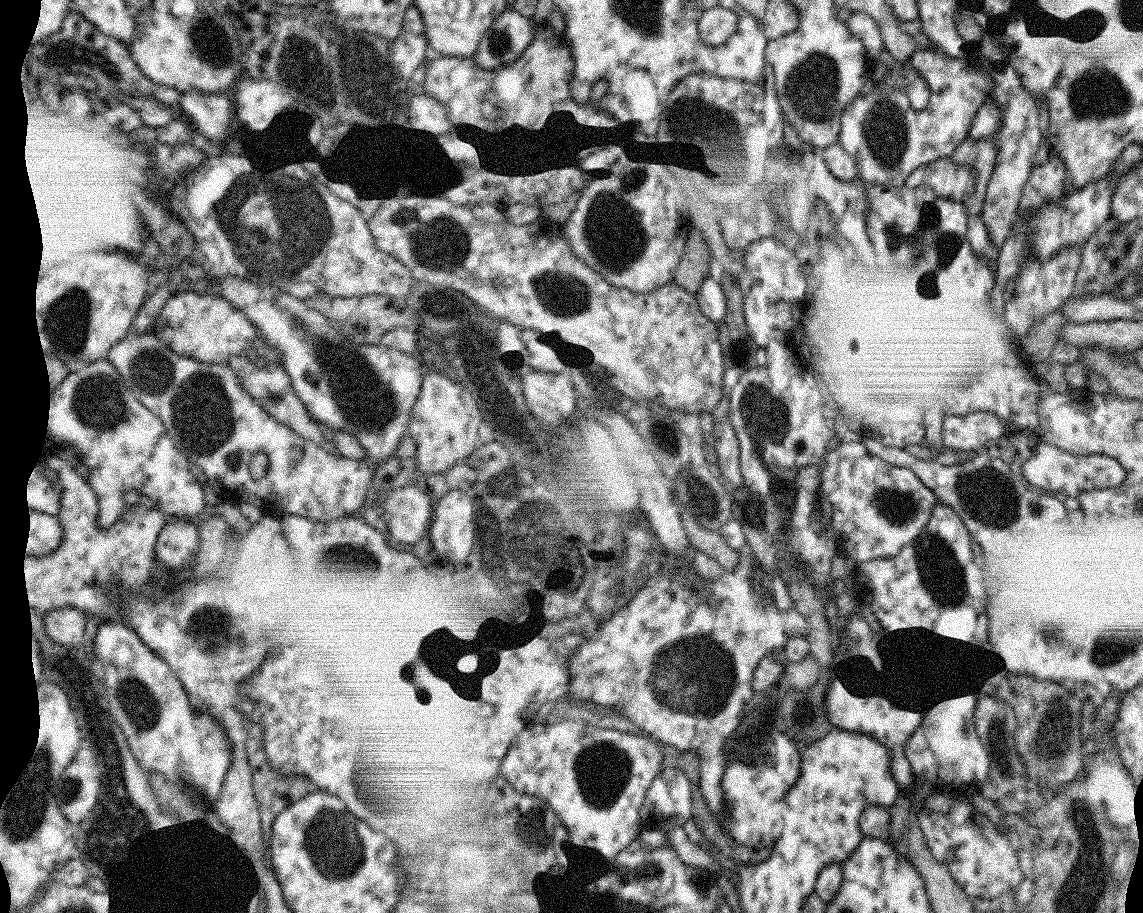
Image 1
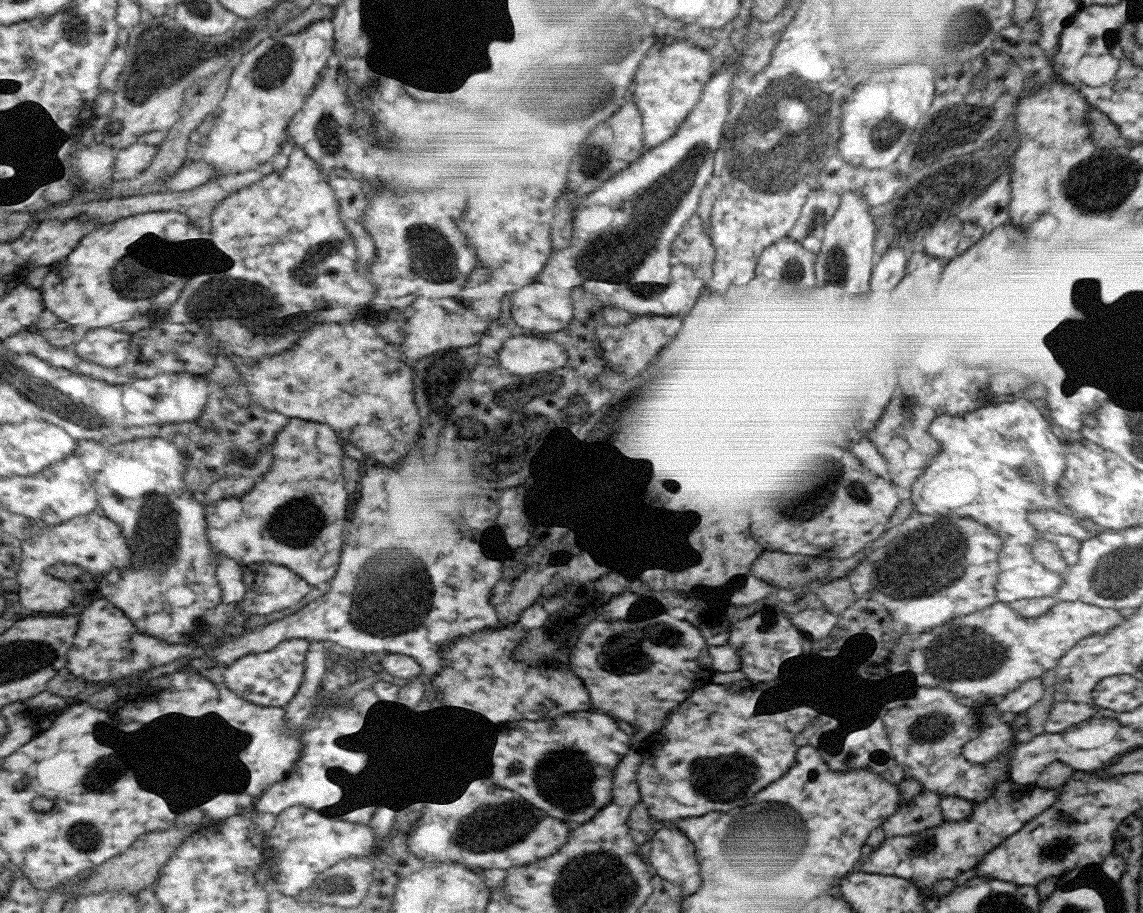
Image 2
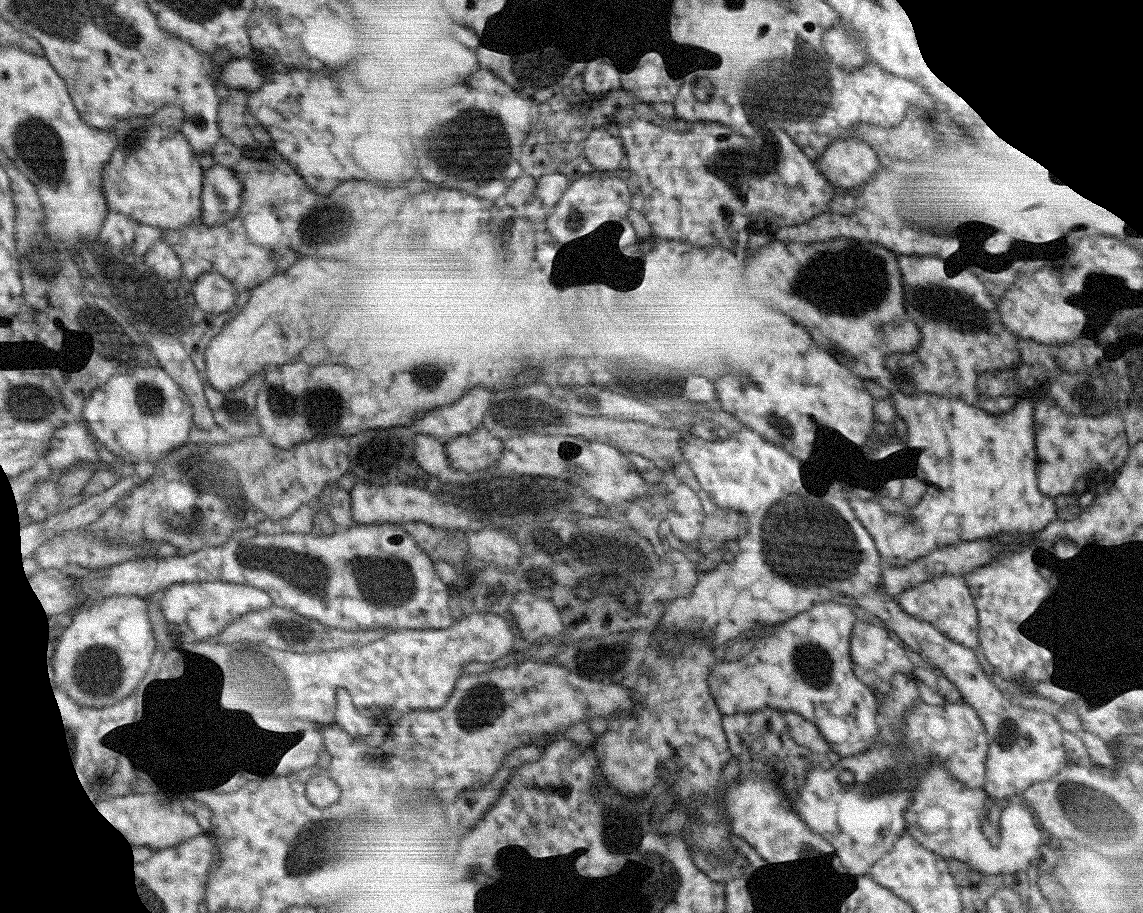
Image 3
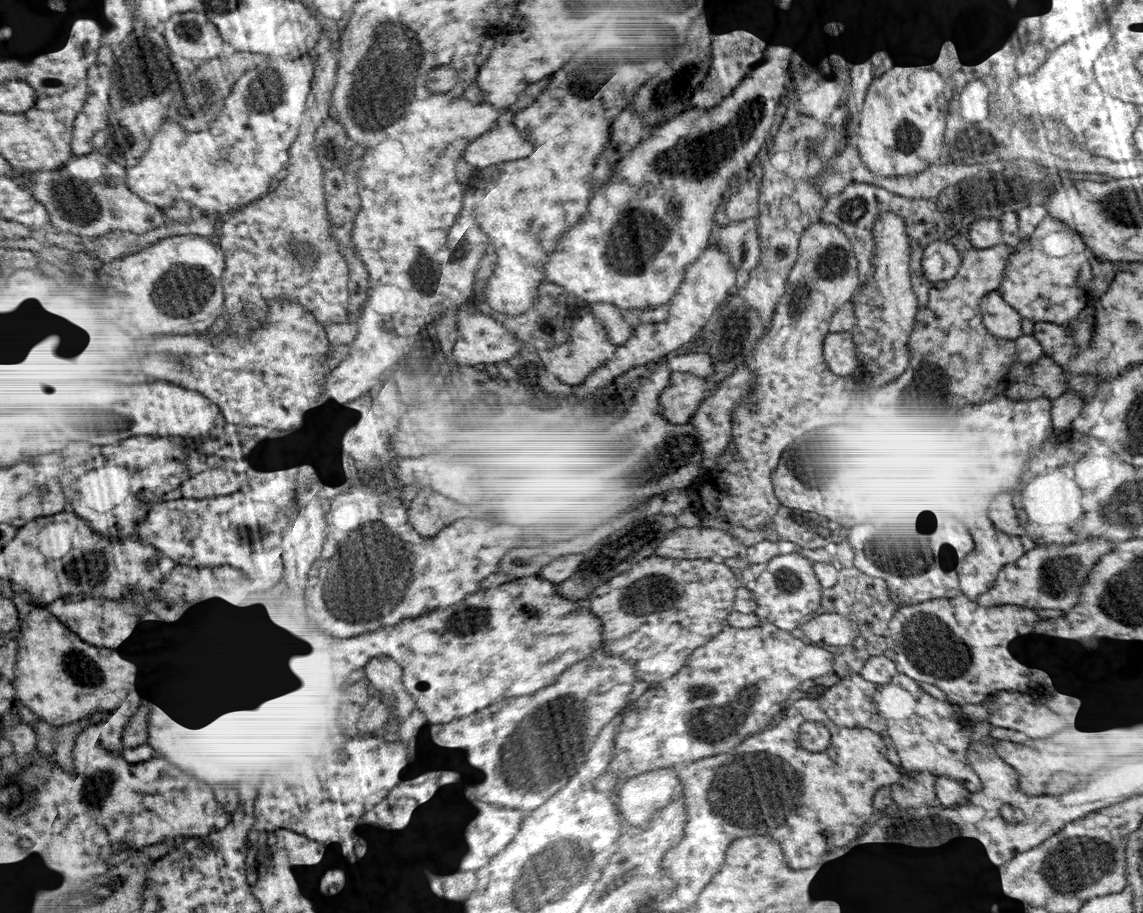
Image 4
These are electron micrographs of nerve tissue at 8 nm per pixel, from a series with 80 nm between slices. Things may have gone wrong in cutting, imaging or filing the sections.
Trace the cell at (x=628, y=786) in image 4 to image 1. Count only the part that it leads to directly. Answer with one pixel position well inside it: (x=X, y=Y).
(x=966, y=432)

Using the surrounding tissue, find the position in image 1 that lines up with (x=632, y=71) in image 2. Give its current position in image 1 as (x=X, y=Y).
(x=185, y=355)

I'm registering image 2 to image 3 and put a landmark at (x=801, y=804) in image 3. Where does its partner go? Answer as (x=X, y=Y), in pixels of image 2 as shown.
(x=169, y=440)

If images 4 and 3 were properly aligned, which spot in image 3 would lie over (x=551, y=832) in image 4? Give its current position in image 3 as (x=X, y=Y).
(x=908, y=228)

